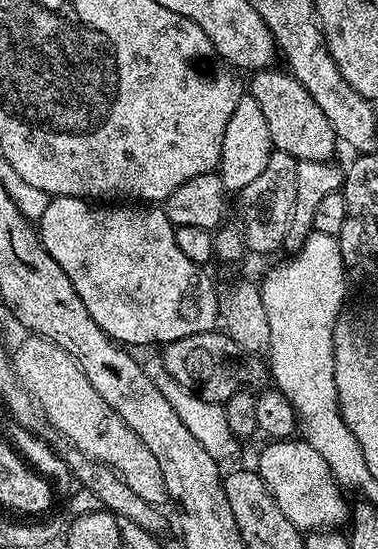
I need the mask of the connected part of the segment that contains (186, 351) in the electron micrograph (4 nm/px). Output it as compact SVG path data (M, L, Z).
M225 331L197 332L179 340L172 340L161 349L160 362L180 386L196 394L204 402L225 405L232 394L247 388L258 390L267 383L268 364L261 355L245 352Z

